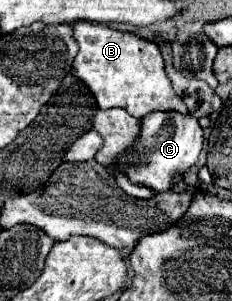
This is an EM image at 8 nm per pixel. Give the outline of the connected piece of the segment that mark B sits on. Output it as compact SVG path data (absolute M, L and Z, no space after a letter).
M87 20L73 24L73 38L79 46L73 62L73 76L91 90L101 110L119 106L135 118L143 118L153 110L187 112L187 106L171 88L163 70L163 56L153 40Z

